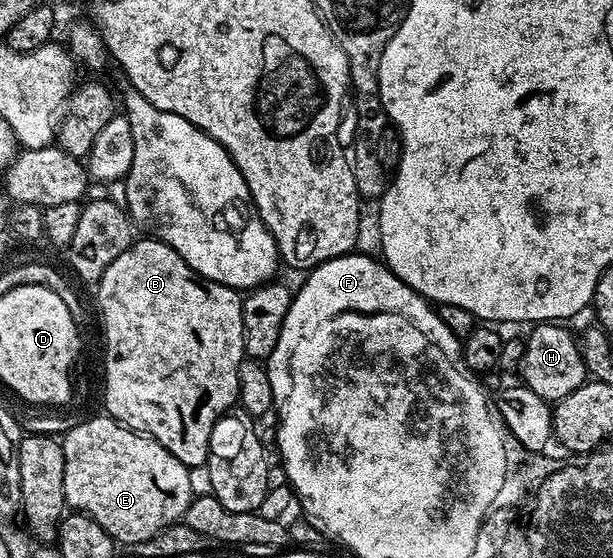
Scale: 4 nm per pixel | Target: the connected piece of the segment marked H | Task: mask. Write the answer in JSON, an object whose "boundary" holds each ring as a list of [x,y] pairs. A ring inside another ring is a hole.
{"boundary":[[[540,322],[530,329],[523,345],[522,383],[541,399],[554,402],[573,394],[582,384],[586,384],[589,373],[583,361],[583,349],[577,336],[559,322]]]}

